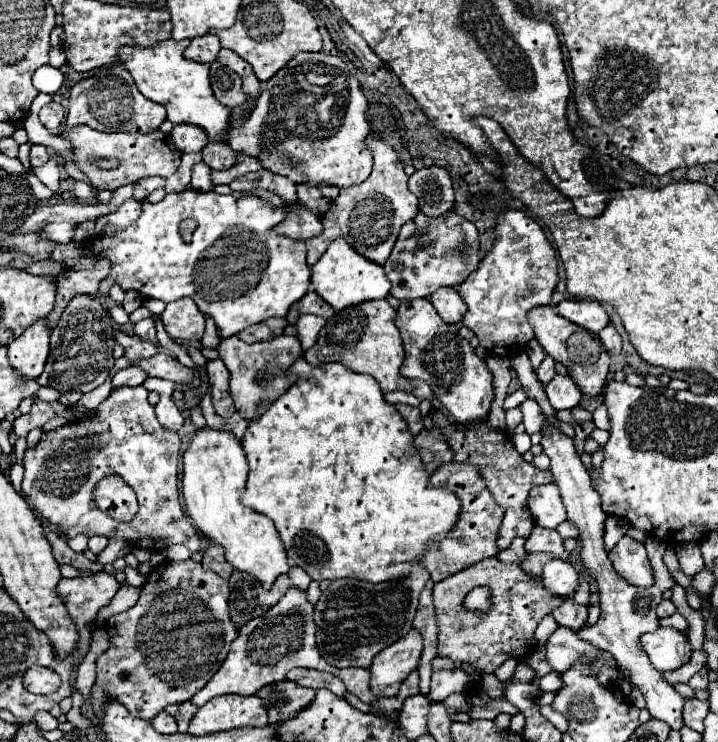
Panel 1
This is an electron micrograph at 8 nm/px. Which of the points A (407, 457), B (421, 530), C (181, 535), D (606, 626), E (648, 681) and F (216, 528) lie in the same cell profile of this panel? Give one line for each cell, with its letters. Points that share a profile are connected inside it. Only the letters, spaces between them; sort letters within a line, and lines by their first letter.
A B
C
D E
F

